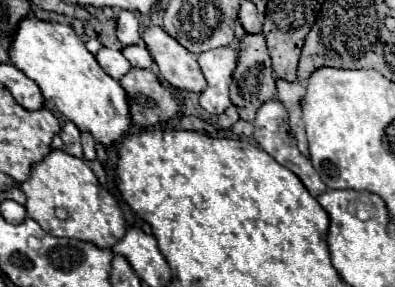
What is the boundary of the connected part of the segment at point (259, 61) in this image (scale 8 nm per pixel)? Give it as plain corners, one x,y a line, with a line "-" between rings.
246,33
240,39
240,57
238,57
238,67
234,71
234,81
230,85
230,99
232,103
238,107
240,119
244,121
254,121
256,111
260,109
260,105
264,105
266,101
274,99
274,71
270,65
270,55
266,49
266,41
264,35
260,33

